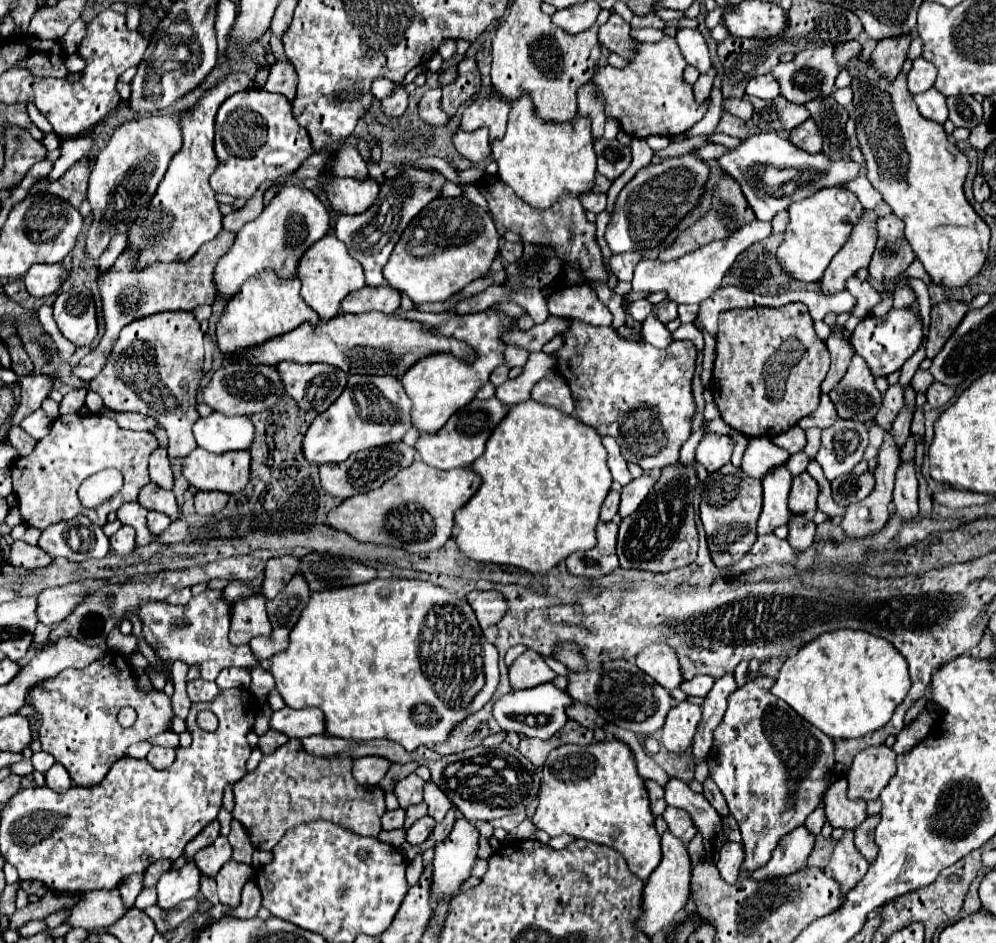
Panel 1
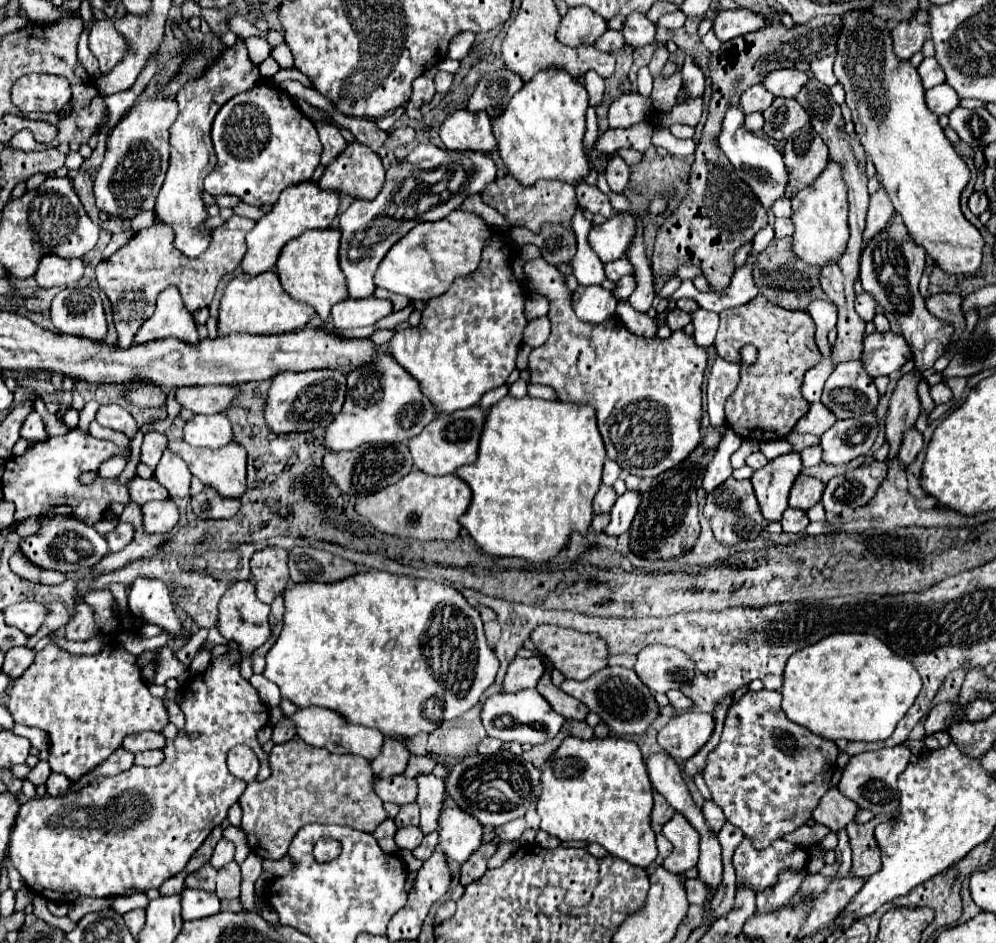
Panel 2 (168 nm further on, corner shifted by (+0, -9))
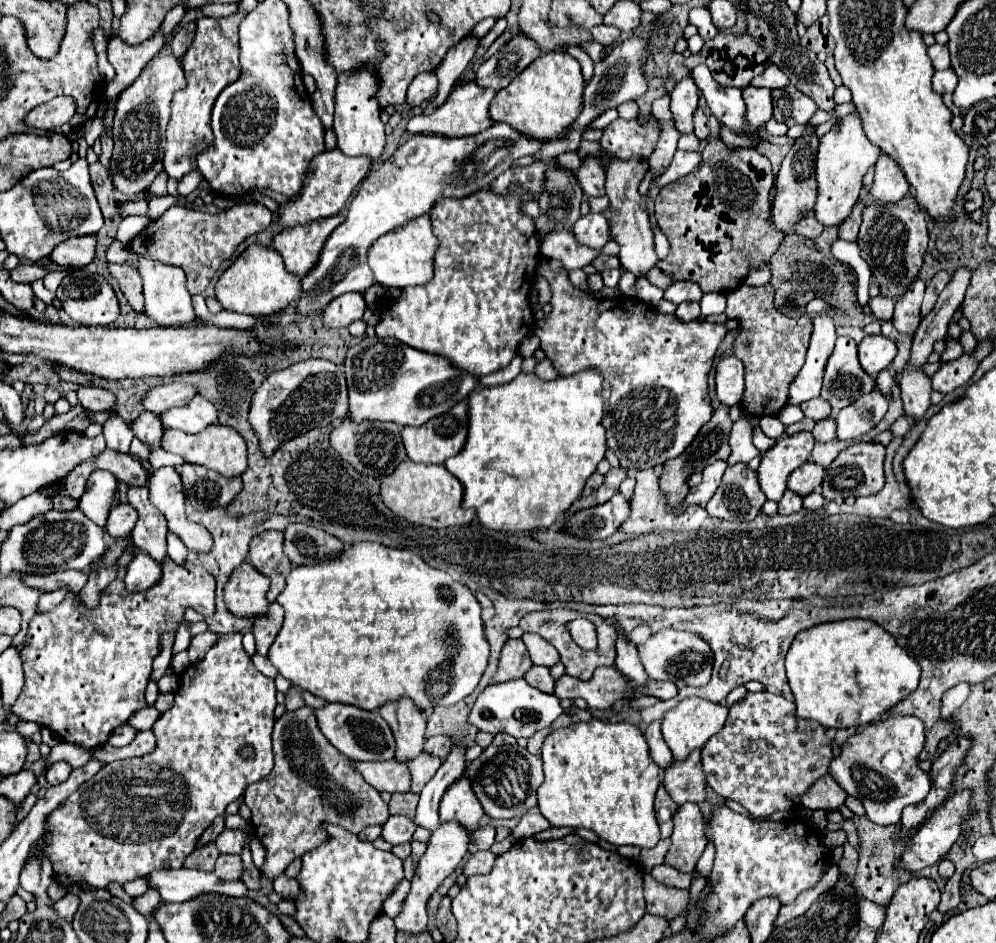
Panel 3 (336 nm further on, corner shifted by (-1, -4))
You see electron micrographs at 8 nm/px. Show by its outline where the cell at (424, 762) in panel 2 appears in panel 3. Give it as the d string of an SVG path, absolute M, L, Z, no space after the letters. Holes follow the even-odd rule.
M433 736L433 738L425 740L423 752L431 754L431 756L439 756L441 760L445 760L447 754L451 752L451 746L453 746L453 742L449 738L445 738L445 736Z

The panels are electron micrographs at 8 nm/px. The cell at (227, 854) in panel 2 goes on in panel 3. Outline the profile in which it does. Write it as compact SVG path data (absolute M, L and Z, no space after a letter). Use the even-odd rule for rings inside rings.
M223 830L217 840L215 840L215 846L221 854L241 854L241 848L243 848L243 842L245 842L245 834L239 832L239 830Z

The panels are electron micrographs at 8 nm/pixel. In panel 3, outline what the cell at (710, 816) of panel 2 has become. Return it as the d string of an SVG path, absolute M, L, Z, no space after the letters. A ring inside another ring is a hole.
M711 842L711 844L707 844L707 848L705 848L703 856L701 856L701 858L699 858L699 862L697 862L697 870L699 870L703 876L707 876L707 872L711 872L713 856L715 856L715 846L713 846L713 842Z

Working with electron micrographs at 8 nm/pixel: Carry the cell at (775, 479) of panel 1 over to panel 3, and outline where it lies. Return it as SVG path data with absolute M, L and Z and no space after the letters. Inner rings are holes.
M799 432L793 436L783 436L777 444L763 454L763 460L757 468L759 486L767 500L779 502L787 490L787 478L793 470L803 466L813 450L811 432Z

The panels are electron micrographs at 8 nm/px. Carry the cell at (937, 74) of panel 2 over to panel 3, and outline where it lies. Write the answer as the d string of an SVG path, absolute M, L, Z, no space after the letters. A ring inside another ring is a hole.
M933 44L933 46L927 50L927 54L929 54L935 70L947 70L947 68L949 68L949 52L947 52L947 46Z

